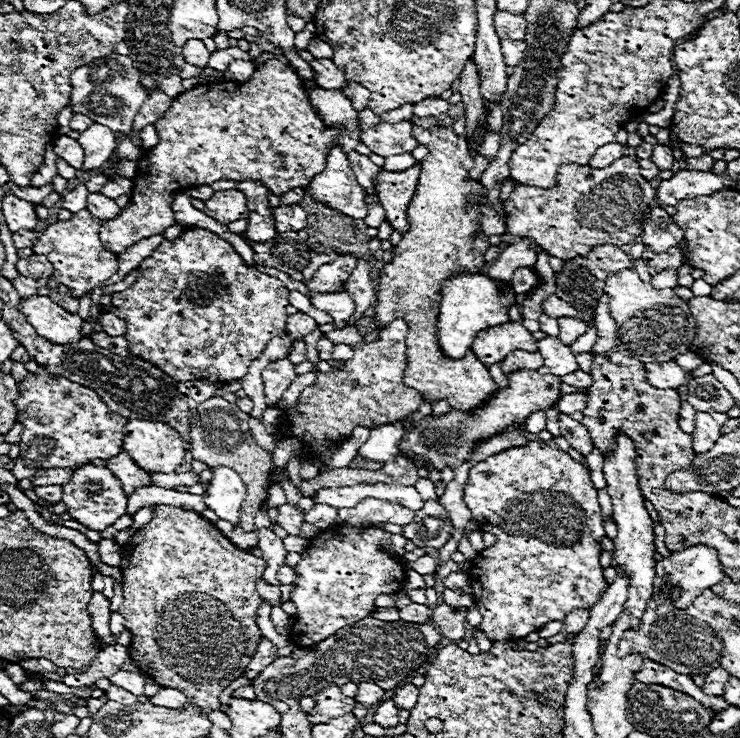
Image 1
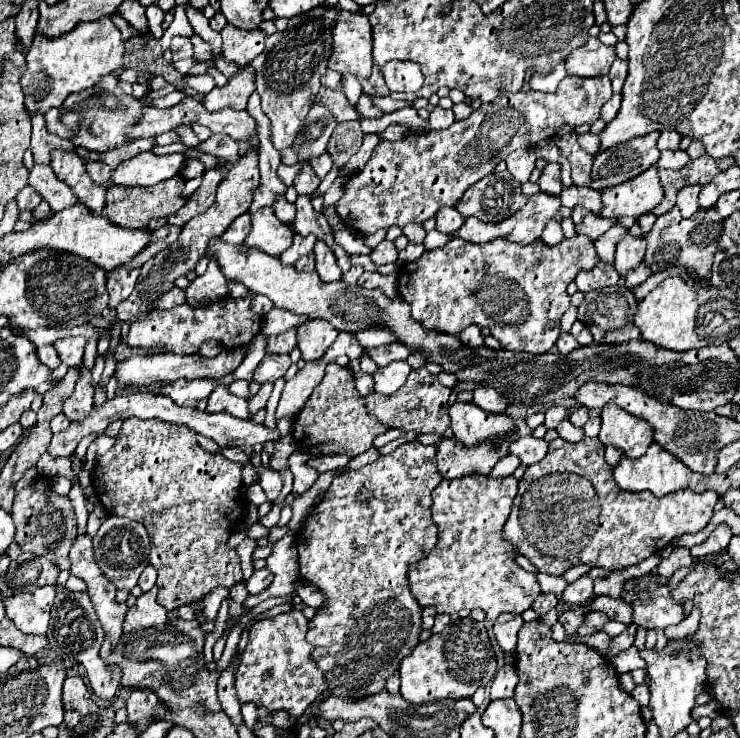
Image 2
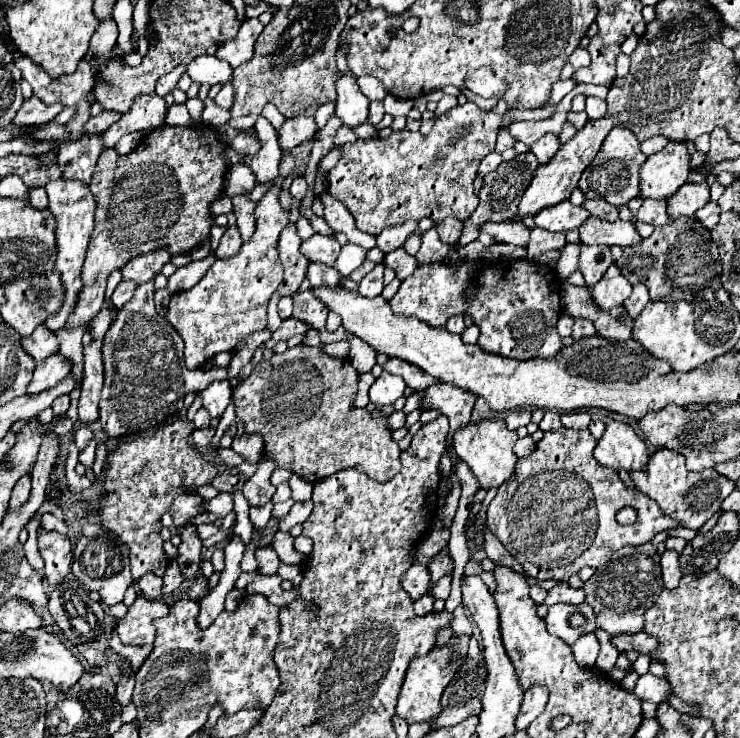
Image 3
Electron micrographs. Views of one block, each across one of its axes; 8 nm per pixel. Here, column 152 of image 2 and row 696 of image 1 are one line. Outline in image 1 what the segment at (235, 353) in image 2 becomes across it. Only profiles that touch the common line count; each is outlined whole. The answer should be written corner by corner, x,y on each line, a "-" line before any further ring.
362,682
358,684
358,694
356,694
356,702
360,702
364,708
374,708
382,702
384,690
372,682

